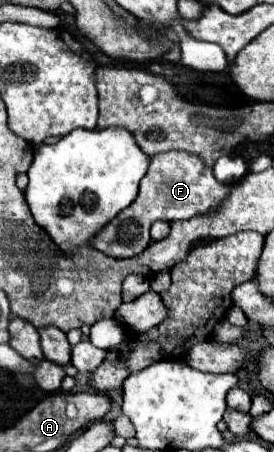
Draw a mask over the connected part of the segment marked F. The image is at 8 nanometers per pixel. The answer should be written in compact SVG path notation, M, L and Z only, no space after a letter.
M164 152L152 158L152 164L146 172L146 176L140 182L140 192L136 200L122 210L102 232L92 236L92 246L112 258L126 258L126 256L138 256L148 246L148 232L150 226L156 220L190 220L198 214L214 212L220 202L226 200L226 194L230 192L228 182L220 182L214 178L212 168L206 168L198 160L198 156L190 156L188 152Z

